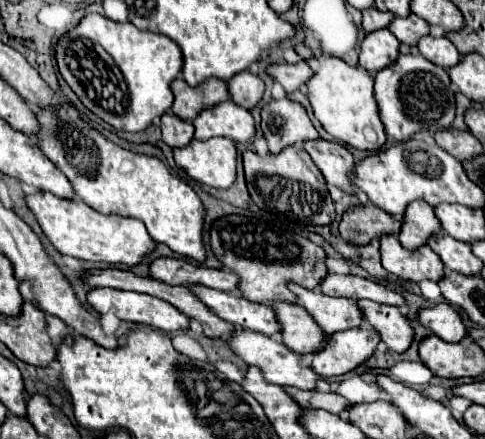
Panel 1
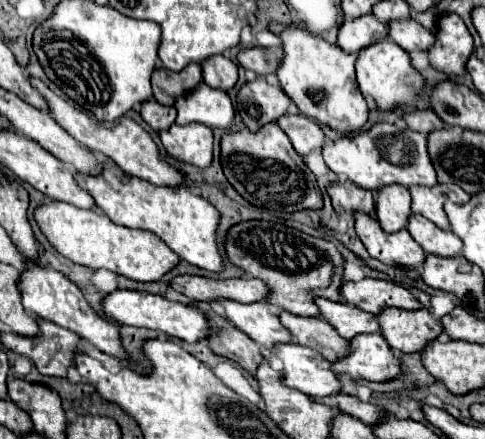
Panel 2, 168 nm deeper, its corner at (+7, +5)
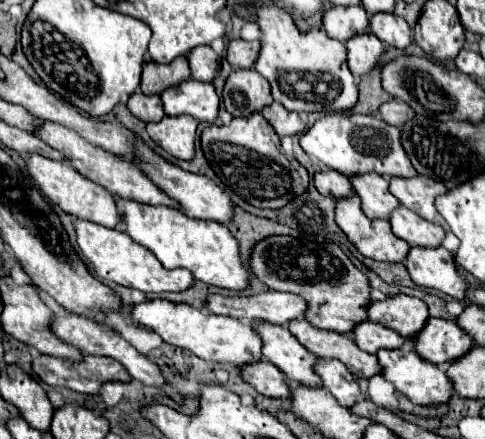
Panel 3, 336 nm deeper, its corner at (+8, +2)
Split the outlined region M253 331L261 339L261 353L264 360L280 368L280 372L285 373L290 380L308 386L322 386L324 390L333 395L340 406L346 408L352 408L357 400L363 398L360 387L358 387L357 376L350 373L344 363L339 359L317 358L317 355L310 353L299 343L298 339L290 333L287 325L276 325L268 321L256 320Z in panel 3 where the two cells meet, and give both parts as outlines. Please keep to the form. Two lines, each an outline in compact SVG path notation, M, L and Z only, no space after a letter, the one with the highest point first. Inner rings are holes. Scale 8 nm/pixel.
M256 320L253 331L261 339L261 353L265 361L276 365L280 372L296 383L321 387L321 380L313 374L317 355L305 349L287 325Z
M316 358L313 374L317 375L322 388L331 393L340 406L352 408L357 400L363 398L357 376L350 373L339 359Z

